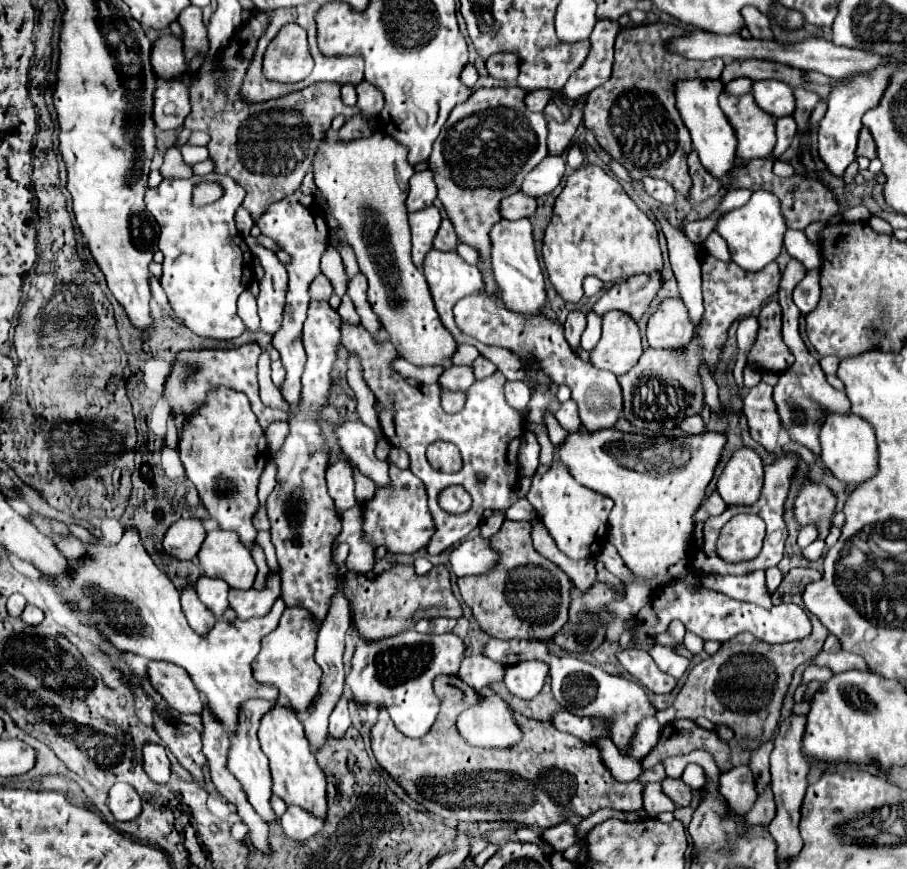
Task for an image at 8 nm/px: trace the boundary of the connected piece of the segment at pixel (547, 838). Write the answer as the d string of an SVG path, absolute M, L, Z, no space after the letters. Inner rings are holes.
M561 822L553 828L547 828L541 832L541 838L545 844L551 846L553 852L565 852L569 846L577 842L575 838L575 826L571 822Z

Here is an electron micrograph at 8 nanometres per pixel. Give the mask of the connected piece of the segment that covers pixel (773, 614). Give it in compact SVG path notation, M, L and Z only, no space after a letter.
M697 588L697 590L683 592L683 594L685 594L685 600L671 600L667 610L663 610L655 622L653 622L653 608L643 608L639 612L637 624L635 624L635 628L637 628L635 648L649 650L655 644L655 636L659 632L665 632L669 622L675 618L681 620L689 632L701 636L703 640L717 640L717 642L725 642L741 632L749 632L763 642L781 644L781 642L801 640L803 636L809 636L809 632L811 632L811 622L809 622L805 610L799 606L773 606L771 610L767 610L757 604L733 600L717 590L707 590L707 588Z

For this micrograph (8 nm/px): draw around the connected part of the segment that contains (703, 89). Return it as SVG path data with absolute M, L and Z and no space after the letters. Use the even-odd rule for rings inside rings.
M681 80L677 82L677 110L685 122L685 126L691 132L693 138L693 146L699 154L701 164L717 178L717 180L725 180L729 176L729 172L737 166L737 136L733 132L733 126L729 124L727 116L723 114L723 110L717 104L717 96L721 94L723 84L719 80Z

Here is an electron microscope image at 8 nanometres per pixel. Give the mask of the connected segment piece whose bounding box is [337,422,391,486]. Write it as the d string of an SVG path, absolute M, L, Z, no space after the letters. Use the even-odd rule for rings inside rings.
M347 422L337 428L339 446L361 474L371 478L375 486L389 486L389 464L375 458L377 432L363 422Z

